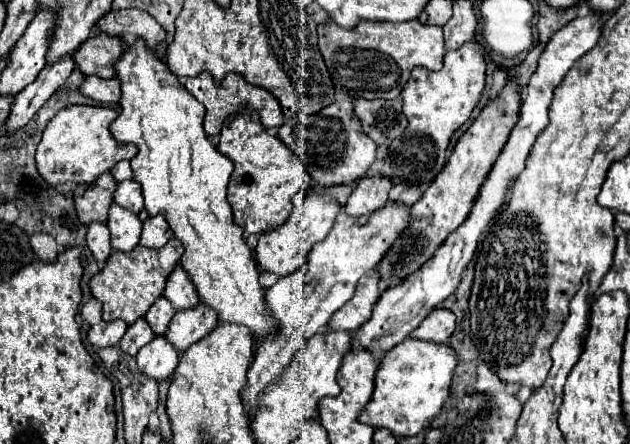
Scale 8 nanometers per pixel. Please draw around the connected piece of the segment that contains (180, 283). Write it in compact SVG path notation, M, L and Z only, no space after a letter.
M180 265L168 277L164 297L172 303L174 311L184 311L184 309L190 309L190 307L198 305L198 293L196 293L192 281L188 279L186 271Z

